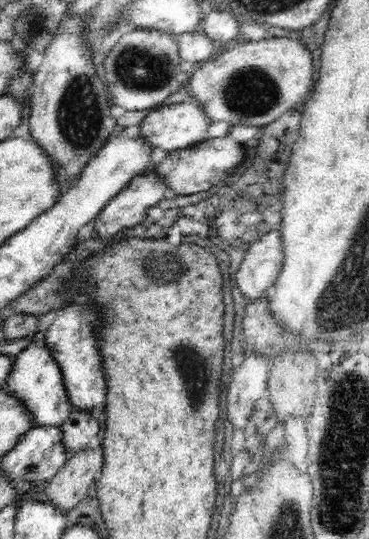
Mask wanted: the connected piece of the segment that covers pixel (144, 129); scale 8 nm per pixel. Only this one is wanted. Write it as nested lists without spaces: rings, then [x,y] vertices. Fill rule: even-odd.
[[[171,100],[162,106],[153,108],[135,130],[151,147],[160,147],[168,152],[191,148],[199,142],[209,139],[208,127],[210,120],[206,119],[206,112],[196,102],[180,102]]]

